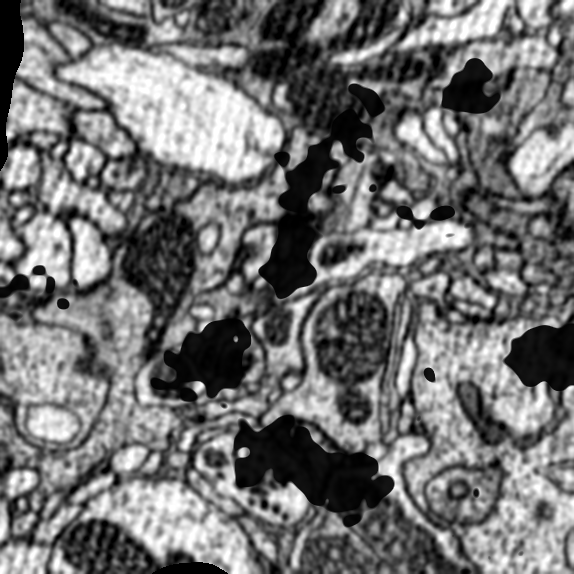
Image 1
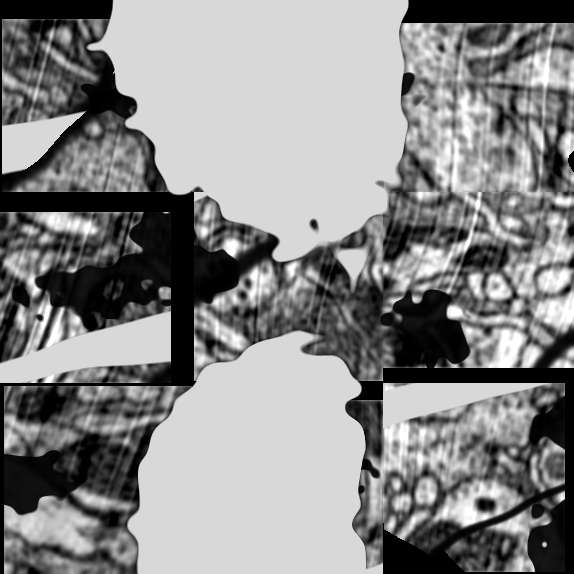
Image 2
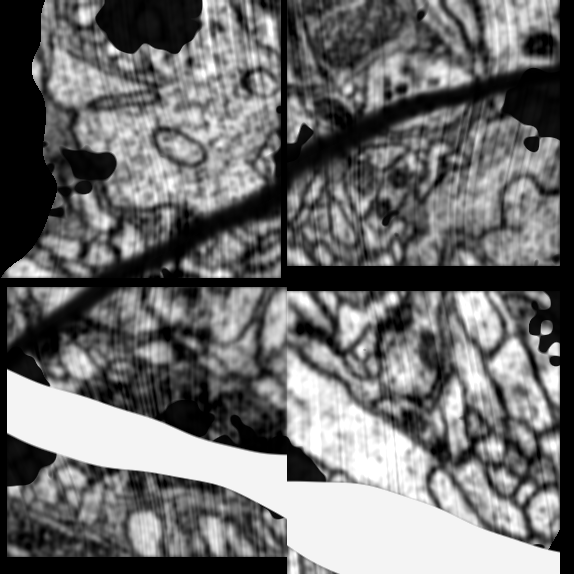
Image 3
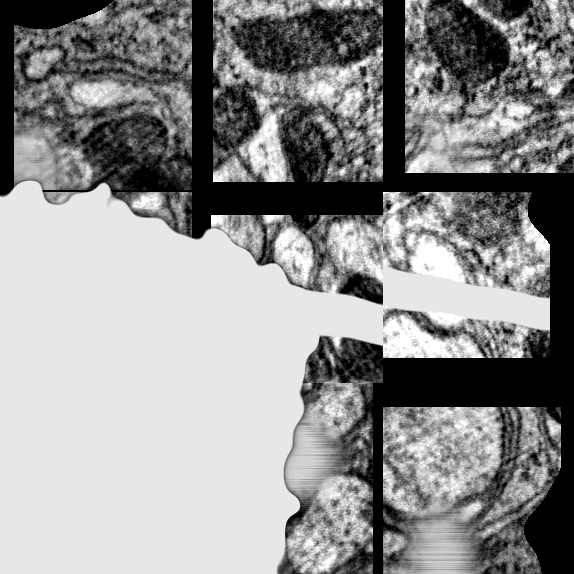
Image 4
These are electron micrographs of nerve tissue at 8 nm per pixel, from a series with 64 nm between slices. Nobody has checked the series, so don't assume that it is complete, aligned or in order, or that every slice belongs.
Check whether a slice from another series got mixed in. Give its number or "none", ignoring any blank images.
4

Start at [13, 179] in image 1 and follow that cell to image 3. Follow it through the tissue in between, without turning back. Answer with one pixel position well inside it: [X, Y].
[547, 503]

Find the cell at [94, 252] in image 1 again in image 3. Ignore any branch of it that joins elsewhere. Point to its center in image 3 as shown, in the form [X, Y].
[479, 318]

